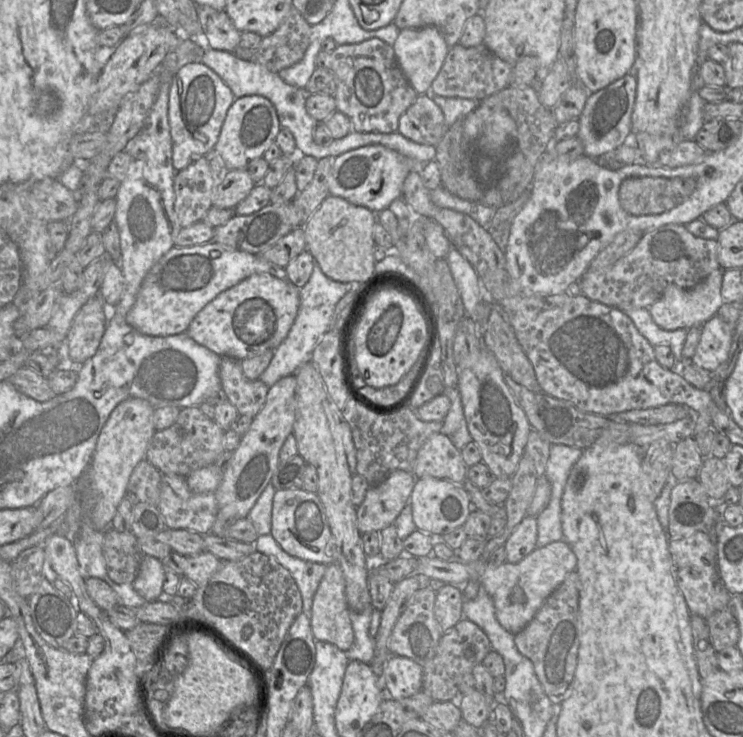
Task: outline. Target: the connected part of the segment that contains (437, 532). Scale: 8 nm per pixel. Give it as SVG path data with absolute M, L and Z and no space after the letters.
M434 477L416 479L409 503L416 530L431 536L443 536L462 527L472 511L469 492L463 485Z

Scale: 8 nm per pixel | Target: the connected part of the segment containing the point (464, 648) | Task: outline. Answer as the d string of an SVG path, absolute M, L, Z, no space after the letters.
M462 618L442 635L435 656L423 666L422 691L435 702L451 701L459 692L463 676L472 672L491 650L491 643L485 632L474 622Z

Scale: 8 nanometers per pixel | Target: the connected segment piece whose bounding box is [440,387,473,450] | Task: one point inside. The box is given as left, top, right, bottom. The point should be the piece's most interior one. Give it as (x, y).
(454, 426)

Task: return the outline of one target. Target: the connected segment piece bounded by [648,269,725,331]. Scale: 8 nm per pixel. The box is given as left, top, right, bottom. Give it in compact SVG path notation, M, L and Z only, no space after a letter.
M715 269L703 281L690 289L682 289L676 285L668 285L662 296L648 310L657 326L663 330L689 330L692 327L702 327L710 320L723 304L721 286L725 269Z

